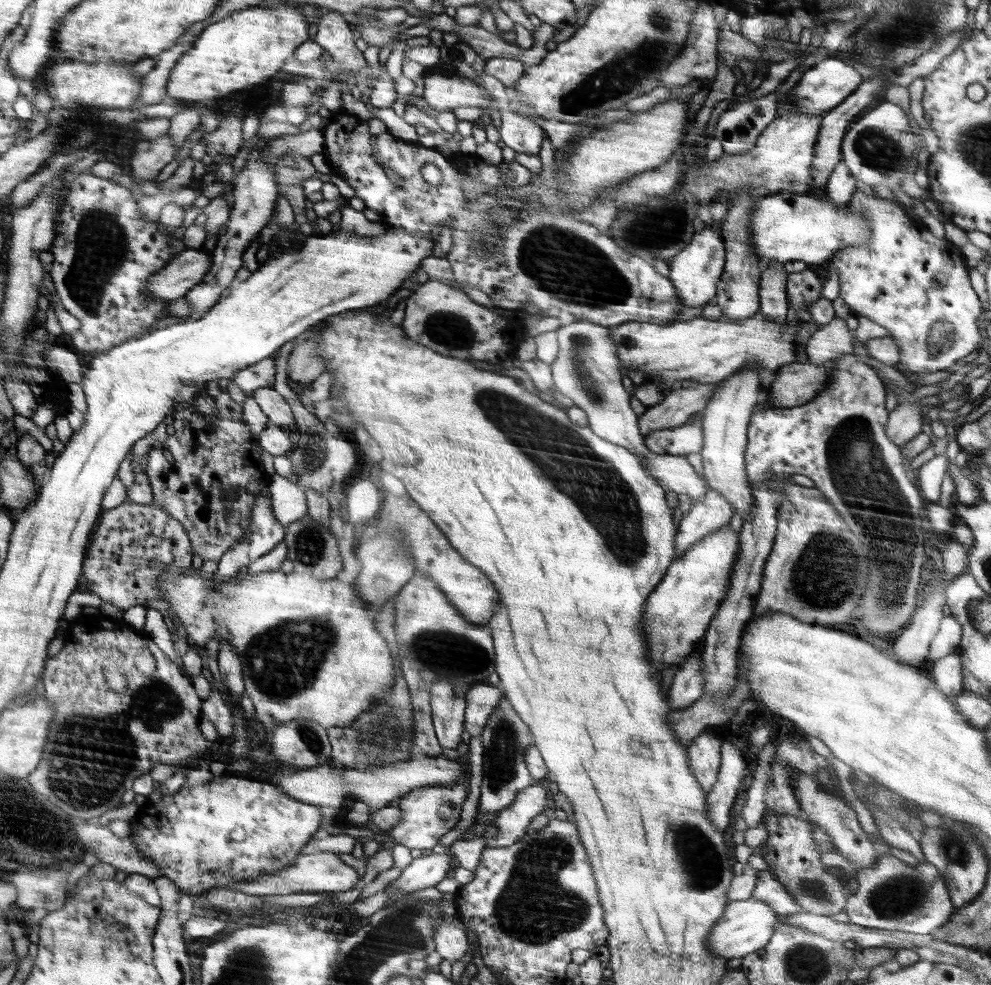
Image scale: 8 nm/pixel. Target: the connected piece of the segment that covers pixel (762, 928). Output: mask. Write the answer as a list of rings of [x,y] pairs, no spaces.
[[[747,898],[744,901],[728,903],[724,910],[724,916],[712,930],[711,937],[708,938],[707,949],[715,956],[728,958],[734,963],[738,963],[747,954],[763,949],[771,941],[778,925],[778,914],[772,911],[768,903],[756,901],[755,898]]]

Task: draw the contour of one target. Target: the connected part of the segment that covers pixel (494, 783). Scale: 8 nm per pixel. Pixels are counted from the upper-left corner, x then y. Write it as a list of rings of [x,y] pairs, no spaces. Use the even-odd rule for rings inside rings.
[[[503,694],[503,700],[500,700],[491,718],[487,720],[481,739],[484,754],[479,812],[488,815],[490,812],[506,808],[523,788],[534,782],[524,760],[527,748],[534,744],[534,736],[524,721],[514,712],[512,704]]]

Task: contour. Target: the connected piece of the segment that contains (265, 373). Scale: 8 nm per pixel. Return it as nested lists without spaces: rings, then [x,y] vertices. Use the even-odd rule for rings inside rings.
[[[278,354],[266,357],[257,364],[247,366],[232,378],[236,384],[244,391],[247,397],[251,397],[257,388],[272,387],[274,375],[276,374],[276,360]]]

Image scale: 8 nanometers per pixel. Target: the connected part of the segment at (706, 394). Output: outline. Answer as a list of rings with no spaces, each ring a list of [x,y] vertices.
[[[698,383],[695,388],[670,390],[665,400],[646,408],[638,417],[639,434],[644,437],[652,432],[684,425],[691,414],[705,408],[718,383]]]

